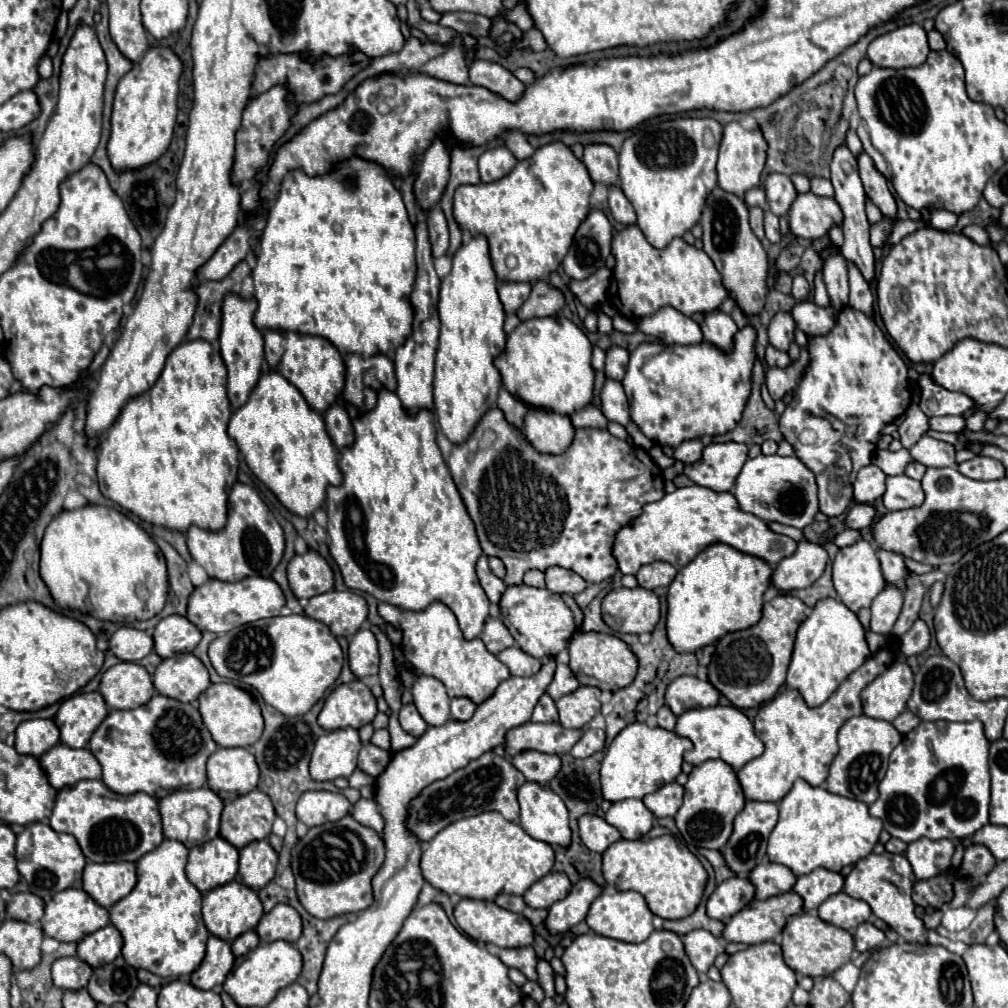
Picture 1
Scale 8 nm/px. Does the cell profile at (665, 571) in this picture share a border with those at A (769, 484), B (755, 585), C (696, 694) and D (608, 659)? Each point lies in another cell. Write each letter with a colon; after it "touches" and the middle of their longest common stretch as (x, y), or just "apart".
A: apart
B: touches (673, 579)
C: apart
D: apart

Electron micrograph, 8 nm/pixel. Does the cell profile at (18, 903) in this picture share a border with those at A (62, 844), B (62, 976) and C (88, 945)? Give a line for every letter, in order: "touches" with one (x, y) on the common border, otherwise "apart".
A: touches (37, 896)
B: apart
C: apart

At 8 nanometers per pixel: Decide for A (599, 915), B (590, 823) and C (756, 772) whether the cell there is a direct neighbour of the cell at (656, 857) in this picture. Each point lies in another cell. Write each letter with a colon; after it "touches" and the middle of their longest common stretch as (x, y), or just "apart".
A: touches (645, 902)
B: touches (611, 844)
C: apart

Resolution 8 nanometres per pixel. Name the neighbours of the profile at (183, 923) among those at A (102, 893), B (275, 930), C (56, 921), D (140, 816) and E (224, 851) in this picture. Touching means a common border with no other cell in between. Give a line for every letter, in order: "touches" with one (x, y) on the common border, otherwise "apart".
A: touches (131, 890)
B: apart
C: touches (109, 916)
D: touches (149, 851)
E: touches (187, 876)

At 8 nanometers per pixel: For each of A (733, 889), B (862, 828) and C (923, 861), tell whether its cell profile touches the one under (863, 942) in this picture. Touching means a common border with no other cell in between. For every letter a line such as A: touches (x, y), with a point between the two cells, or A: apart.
A: apart
B: apart
C: apart

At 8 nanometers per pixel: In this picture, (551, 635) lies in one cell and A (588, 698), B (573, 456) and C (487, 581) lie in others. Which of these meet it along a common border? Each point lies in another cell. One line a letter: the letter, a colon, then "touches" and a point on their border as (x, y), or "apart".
A: apart
B: touches (514, 585)
C: touches (501, 596)

